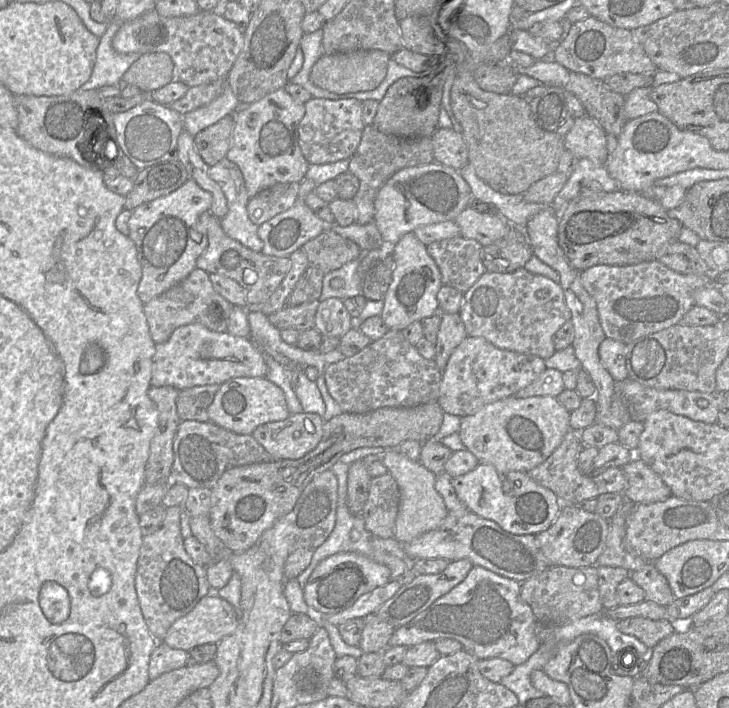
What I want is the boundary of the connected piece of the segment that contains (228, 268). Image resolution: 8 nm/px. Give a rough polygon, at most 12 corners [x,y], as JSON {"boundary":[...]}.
{"boundary":[[209,211],[196,268],[237,282],[247,305],[268,301],[289,272],[226,235]]}

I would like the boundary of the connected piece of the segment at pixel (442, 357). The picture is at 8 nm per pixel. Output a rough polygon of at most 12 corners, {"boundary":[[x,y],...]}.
{"boundary":[[440,313],[435,363],[442,373],[468,336],[458,314]]}

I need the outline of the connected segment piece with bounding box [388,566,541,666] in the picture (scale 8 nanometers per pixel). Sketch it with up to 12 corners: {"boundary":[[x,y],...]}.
{"boundary":[[473,566],[388,647],[455,639],[522,664],[540,623],[516,580]]}

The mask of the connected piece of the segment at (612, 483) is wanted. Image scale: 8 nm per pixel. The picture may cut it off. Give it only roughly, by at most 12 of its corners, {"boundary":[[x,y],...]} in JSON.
{"boundary":[[570,430],[528,472],[563,506],[603,493],[623,493],[621,467],[582,474],[580,434]]}

